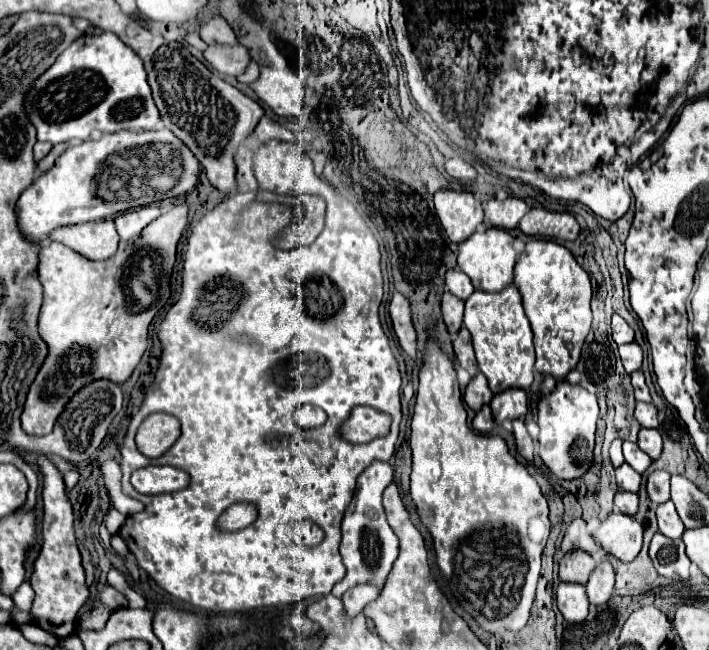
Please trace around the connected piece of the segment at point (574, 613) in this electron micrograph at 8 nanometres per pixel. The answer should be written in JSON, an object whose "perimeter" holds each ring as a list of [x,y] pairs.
{"perimeter":[[[560,582],[556,588],[556,600],[558,600],[558,610],[568,622],[584,622],[584,618],[588,616],[590,604],[582,584]]]}

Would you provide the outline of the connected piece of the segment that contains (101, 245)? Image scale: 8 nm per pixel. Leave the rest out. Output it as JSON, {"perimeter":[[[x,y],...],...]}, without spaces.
{"perimeter":[[[112,220],[56,228],[52,240],[60,240],[65,246],[74,248],[76,252],[82,252],[82,256],[90,260],[108,260],[116,254],[118,248],[118,234]]]}

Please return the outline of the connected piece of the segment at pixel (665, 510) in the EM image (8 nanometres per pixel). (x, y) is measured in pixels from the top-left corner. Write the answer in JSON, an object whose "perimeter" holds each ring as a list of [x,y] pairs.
{"perimeter":[[[672,502],[660,504],[658,510],[656,510],[656,516],[658,516],[658,530],[660,530],[660,534],[664,534],[668,538],[674,538],[674,540],[684,534],[686,528],[680,522],[680,516],[678,516],[678,512],[676,512]]]}

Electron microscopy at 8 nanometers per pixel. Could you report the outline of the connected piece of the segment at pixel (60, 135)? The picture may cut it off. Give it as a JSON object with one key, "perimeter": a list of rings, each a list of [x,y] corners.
{"perimeter":[[[104,32],[102,36],[80,36],[74,40],[56,62],[36,78],[32,90],[24,96],[24,108],[28,120],[36,128],[36,138],[40,142],[70,142],[70,140],[88,140],[96,130],[100,132],[118,132],[118,130],[154,130],[160,122],[160,112],[154,104],[150,86],[146,82],[146,70],[140,56],[120,42],[116,34]]]}

